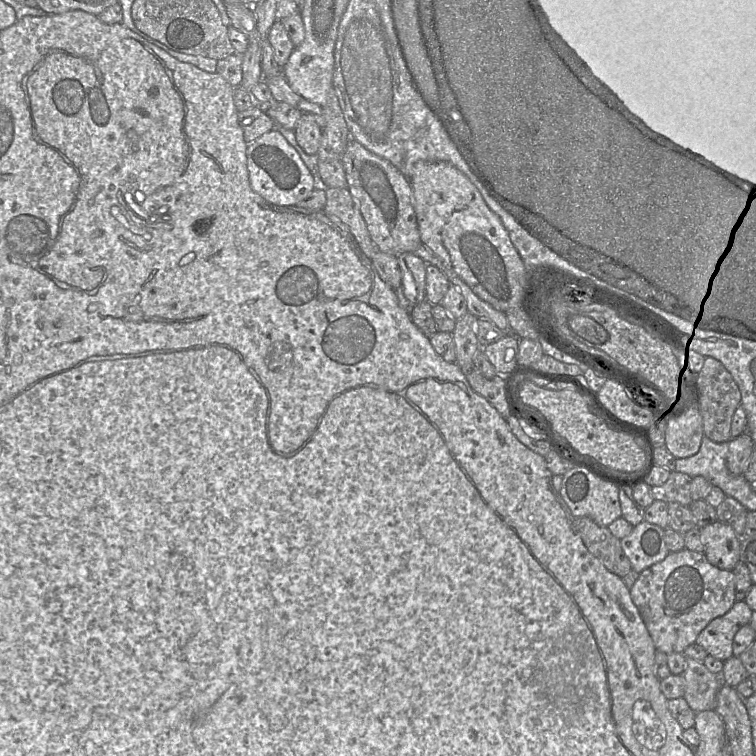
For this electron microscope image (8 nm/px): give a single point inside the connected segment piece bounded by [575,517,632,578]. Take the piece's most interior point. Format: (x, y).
(599, 541)

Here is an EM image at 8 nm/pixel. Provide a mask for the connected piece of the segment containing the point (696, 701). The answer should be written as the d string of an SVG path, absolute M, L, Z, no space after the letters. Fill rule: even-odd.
M686 657L683 672L683 698L696 713L714 710L717 693L724 684L719 675L711 673L703 665L692 658Z

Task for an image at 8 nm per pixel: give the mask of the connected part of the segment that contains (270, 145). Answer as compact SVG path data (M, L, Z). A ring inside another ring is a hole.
M276 128L248 144L247 168L251 188L274 205L296 205L318 186L316 175L309 170L296 149Z

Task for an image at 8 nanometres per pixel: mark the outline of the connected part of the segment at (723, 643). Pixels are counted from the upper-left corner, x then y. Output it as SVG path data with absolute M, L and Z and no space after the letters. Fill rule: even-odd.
M736 601L723 616L717 617L699 633L695 643L716 659L726 661L733 656L736 632L750 623L752 610L744 601Z

